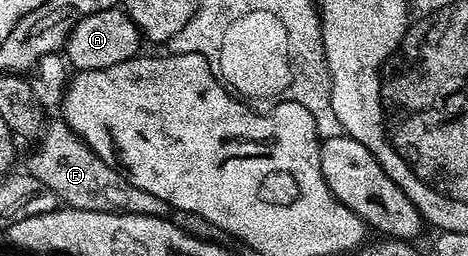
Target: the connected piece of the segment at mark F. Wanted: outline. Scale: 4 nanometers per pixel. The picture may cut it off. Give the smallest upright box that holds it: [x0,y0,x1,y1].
[28,120,170,218]

